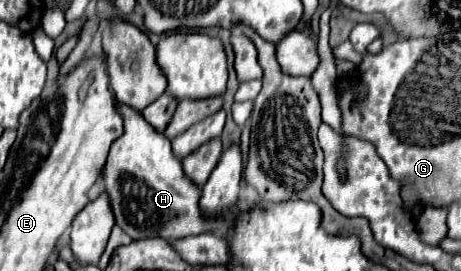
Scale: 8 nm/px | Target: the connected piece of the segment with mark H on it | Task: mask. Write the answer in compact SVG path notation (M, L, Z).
M115 101L119 115L123 115L123 135L113 141L109 149L109 157L105 169L101 171L101 179L105 191L109 195L109 203L115 215L117 225L131 237L131 239L145 239L145 237L163 237L163 239L177 239L187 235L199 233L227 233L229 225L233 223L239 211L249 211L245 199L239 199L237 205L219 219L205 219L199 213L199 187L185 179L181 169L181 161L171 155L171 141L149 127L139 111L129 105Z

